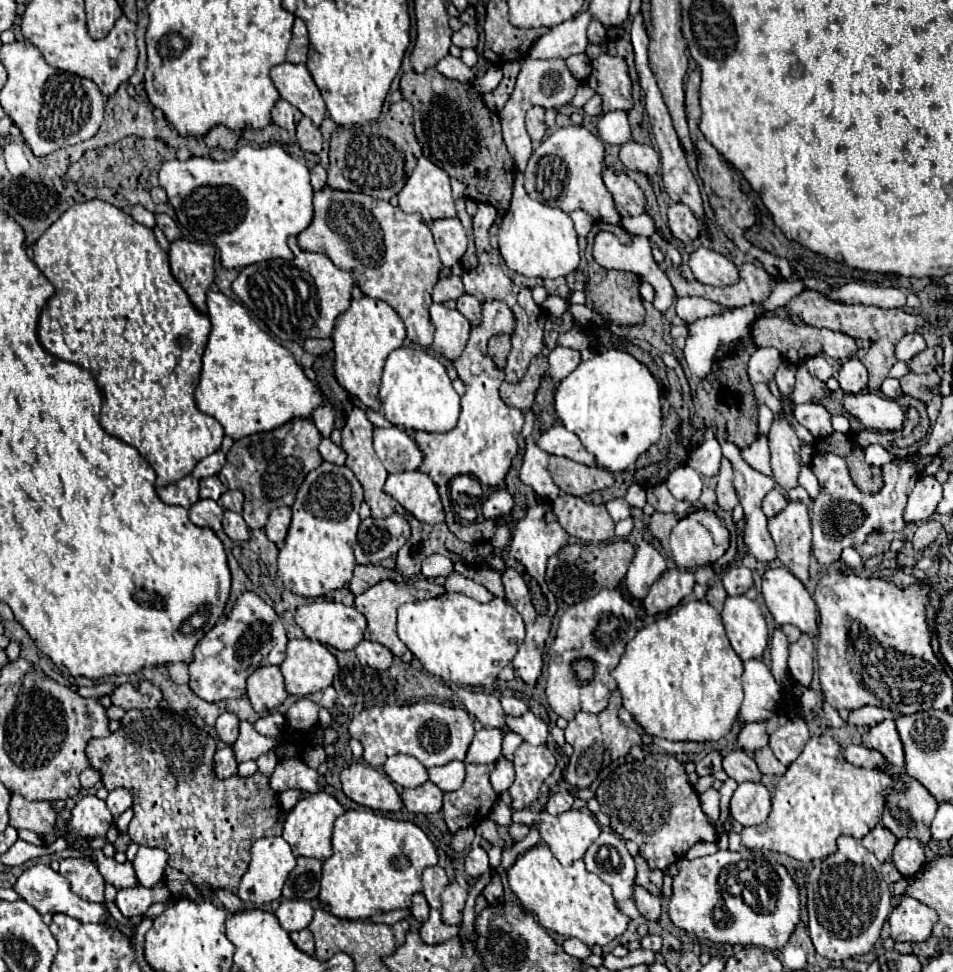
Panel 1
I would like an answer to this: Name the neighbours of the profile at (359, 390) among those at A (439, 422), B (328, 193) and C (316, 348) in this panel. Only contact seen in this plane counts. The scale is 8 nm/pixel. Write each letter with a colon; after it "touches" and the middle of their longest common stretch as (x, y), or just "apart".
A: touches (381, 375)
B: touches (394, 311)
C: touches (332, 343)

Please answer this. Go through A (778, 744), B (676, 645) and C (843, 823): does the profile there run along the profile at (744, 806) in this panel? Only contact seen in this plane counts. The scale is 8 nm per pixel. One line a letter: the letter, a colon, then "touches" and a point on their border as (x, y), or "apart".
A: apart
B: apart
C: touches (766, 818)

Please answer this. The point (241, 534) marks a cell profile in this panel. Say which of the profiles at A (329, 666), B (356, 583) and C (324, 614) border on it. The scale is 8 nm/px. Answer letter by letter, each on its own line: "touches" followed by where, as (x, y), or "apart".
A: apart
B: apart
C: apart

